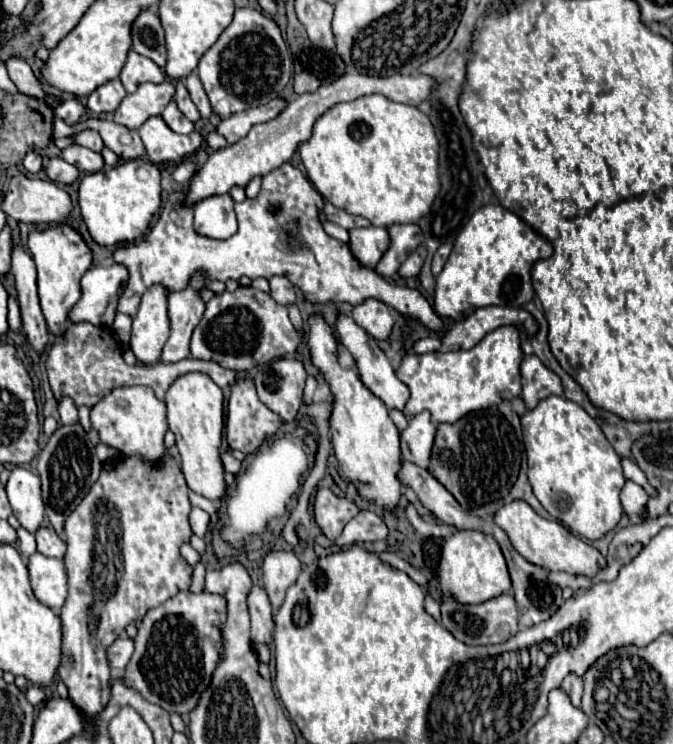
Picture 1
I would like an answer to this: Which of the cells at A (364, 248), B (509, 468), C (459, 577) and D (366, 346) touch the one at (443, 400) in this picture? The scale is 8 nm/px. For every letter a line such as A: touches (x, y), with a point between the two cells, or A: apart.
A: apart
B: touches (466, 414)
C: apart
D: touches (404, 384)

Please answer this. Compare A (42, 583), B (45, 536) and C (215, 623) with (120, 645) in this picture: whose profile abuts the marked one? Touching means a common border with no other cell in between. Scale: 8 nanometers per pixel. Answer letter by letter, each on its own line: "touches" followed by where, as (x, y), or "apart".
A: apart
B: apart
C: touches (130, 657)

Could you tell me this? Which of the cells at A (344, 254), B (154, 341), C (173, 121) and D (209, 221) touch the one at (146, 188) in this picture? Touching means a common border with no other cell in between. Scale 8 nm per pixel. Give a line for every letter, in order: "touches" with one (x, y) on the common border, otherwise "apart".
A: touches (138, 238)
B: apart
C: apart
D: apart

